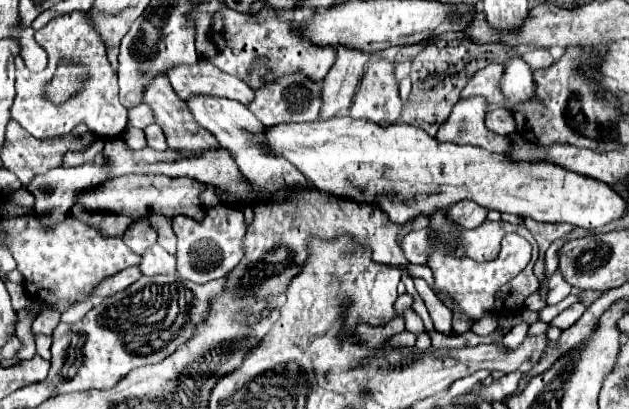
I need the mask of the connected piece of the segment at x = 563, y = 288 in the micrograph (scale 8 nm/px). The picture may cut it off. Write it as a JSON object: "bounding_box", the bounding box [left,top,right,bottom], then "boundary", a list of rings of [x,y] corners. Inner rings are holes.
{"bounding_box":[549,271,571,305],"boundary":[[[555,271],[549,277],[549,305],[559,303],[569,293],[571,293],[571,285],[565,283],[565,279],[563,279],[563,275],[559,275],[559,271]]]}

